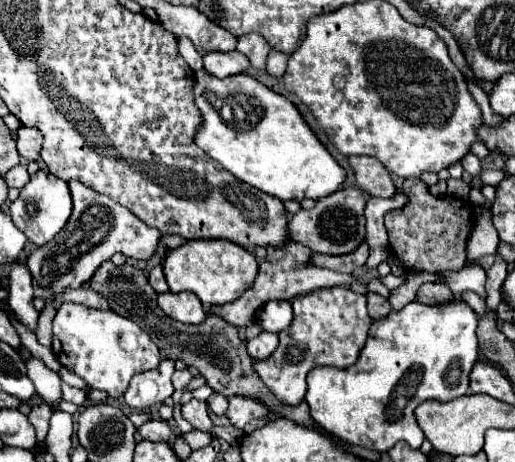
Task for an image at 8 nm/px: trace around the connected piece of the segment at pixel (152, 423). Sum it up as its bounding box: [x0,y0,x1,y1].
[138,420,172,442]

